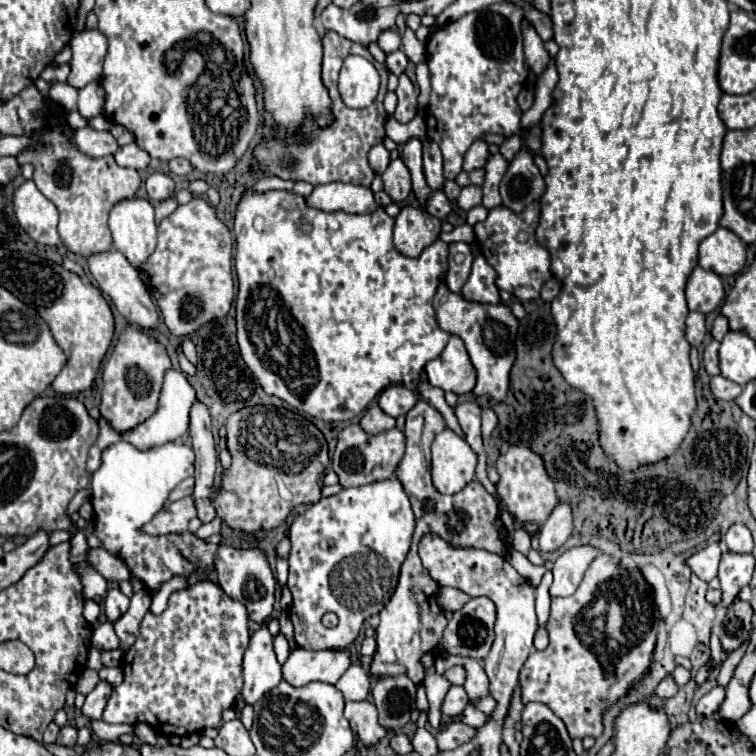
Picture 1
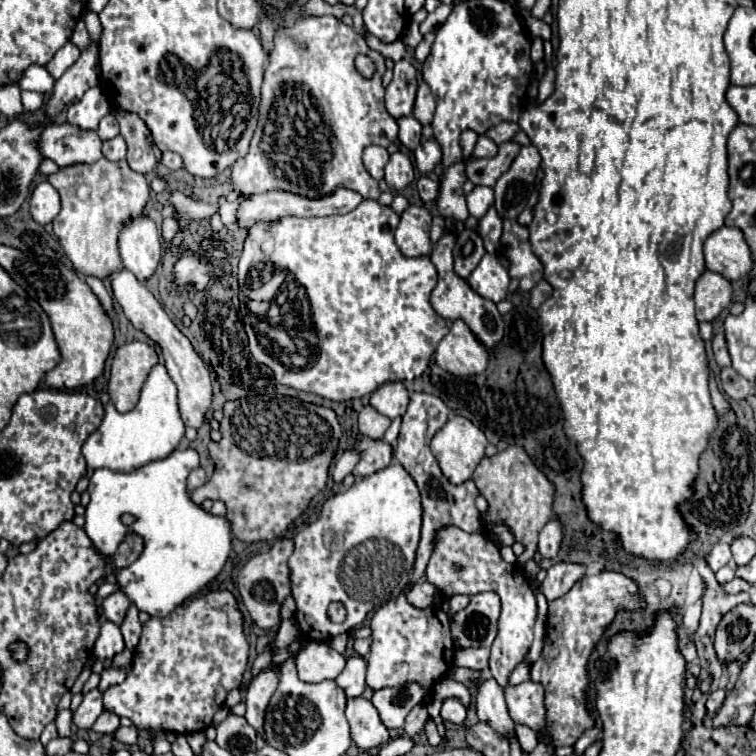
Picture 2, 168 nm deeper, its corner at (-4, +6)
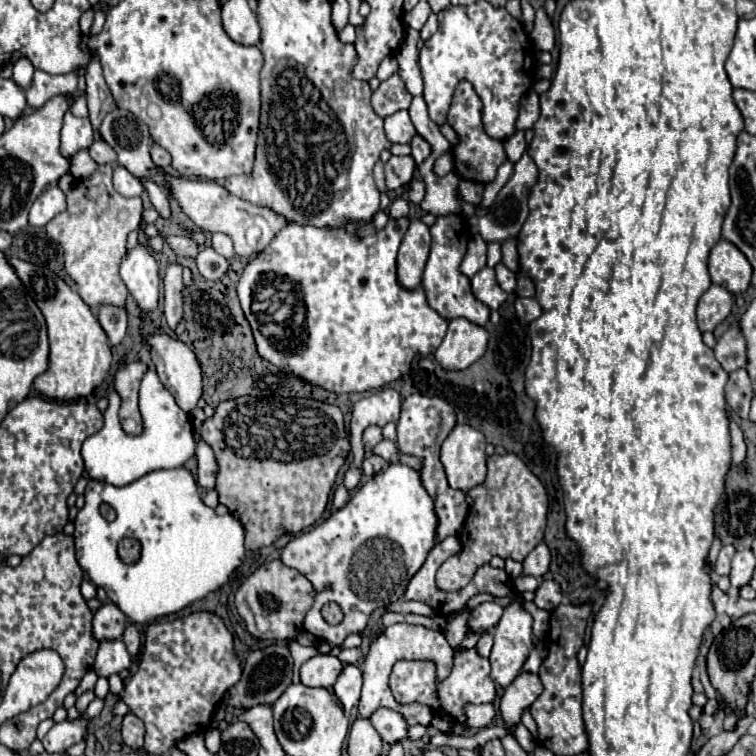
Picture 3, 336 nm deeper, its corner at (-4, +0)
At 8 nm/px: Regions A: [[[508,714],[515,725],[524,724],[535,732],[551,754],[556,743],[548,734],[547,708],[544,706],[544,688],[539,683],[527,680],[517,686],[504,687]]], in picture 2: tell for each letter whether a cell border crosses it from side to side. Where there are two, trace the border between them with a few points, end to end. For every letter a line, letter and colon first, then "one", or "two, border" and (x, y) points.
A: one

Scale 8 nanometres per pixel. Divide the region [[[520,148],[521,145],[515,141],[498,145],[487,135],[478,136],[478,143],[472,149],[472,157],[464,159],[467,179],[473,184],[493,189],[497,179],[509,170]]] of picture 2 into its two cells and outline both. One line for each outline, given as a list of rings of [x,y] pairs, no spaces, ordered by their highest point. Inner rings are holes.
[[[487,135],[478,136],[478,143],[472,149],[474,158],[492,158],[498,152],[498,144],[495,144]]]
[[[507,141],[498,145],[497,155],[492,158],[470,157],[464,159],[467,179],[473,184],[493,189],[497,179],[509,170],[513,159],[519,154],[520,148],[521,145],[517,142]]]

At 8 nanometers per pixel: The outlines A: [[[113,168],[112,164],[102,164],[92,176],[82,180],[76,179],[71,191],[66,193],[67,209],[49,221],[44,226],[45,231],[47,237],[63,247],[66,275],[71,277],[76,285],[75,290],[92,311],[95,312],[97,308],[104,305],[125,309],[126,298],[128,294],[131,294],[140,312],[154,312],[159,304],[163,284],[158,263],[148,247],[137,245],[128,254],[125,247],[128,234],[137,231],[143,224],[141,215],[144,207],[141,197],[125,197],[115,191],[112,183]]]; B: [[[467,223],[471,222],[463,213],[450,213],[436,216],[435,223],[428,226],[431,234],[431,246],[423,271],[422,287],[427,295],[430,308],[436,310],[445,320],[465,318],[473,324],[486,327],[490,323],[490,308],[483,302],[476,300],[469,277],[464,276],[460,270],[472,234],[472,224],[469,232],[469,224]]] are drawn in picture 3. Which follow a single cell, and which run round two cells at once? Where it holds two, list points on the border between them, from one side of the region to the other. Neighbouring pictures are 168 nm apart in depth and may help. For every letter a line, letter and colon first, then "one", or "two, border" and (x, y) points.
A: two, border (126, 253), (119, 264), (119, 277), (128, 293)
B: one

